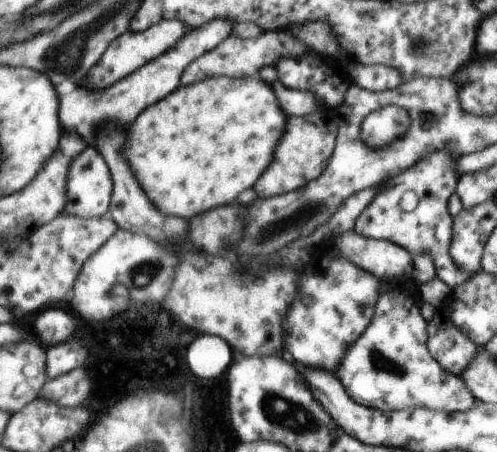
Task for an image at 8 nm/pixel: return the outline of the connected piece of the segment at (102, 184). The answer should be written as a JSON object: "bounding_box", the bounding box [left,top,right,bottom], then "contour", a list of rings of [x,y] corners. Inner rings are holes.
{"bounding_box":[62,145,113,218],"contour":[[[93,145],[77,156],[67,173],[66,206],[62,215],[82,218],[100,218],[109,212],[113,202],[113,174],[109,164]]]}

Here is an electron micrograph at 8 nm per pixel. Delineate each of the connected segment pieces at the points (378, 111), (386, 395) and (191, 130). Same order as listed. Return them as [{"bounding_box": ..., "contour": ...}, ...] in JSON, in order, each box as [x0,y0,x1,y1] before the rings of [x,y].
[{"bounding_box":[360,105,408,148],"contour":[[[385,105],[374,107],[368,115],[363,117],[360,123],[360,140],[372,148],[380,148],[382,144],[388,144],[394,140],[394,136],[402,136],[402,132],[408,132],[408,116],[398,106]]]},{"bounding_box":[336,289,474,412],"contour":[[[400,289],[381,292],[376,301],[374,316],[364,334],[348,346],[336,376],[357,402],[392,412],[429,408],[444,412],[466,412],[474,406],[474,396],[462,376],[446,372],[426,348],[427,320],[414,303],[414,296]]]},{"bounding_box":[126,75,288,218],"contour":[[[259,75],[250,78],[205,78],[192,84],[192,86],[178,87],[178,92],[174,92],[174,96],[166,96],[166,100],[162,100],[162,104],[156,104],[154,108],[150,108],[150,112],[142,112],[142,116],[138,116],[138,120],[134,120],[134,124],[130,126],[130,140],[126,146],[126,156],[130,156],[130,170],[134,164],[134,174],[138,178],[138,184],[145,189],[146,196],[153,201],[155,205],[166,216],[182,216],[182,218],[192,218],[198,214],[204,214],[213,208],[233,204],[232,200],[238,198],[240,192],[248,190],[254,186],[254,182],[260,178],[260,174],[270,166],[272,158],[274,158],[274,150],[278,140],[282,138],[284,126],[286,126],[288,117],[284,114],[284,110],[280,108],[276,94],[272,92],[271,84],[266,84]]]}]

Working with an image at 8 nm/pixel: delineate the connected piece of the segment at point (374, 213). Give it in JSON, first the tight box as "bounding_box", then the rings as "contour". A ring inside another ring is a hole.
{"bounding_box":[353,150,478,290],"contour":[[[440,150],[440,152],[424,156],[412,168],[398,172],[386,184],[386,188],[374,198],[374,202],[362,211],[362,214],[356,219],[356,228],[353,228],[353,230],[368,238],[389,240],[405,248],[411,256],[430,252],[438,278],[446,282],[452,290],[462,286],[474,274],[478,274],[478,271],[468,274],[468,272],[460,270],[460,266],[450,256],[453,217],[448,213],[447,202],[450,196],[454,194],[458,179],[461,177],[458,174],[456,162],[458,162],[458,157],[452,158],[450,152]],[[408,192],[418,196],[418,204],[411,212],[402,210],[402,206],[400,206],[400,200]]]}

